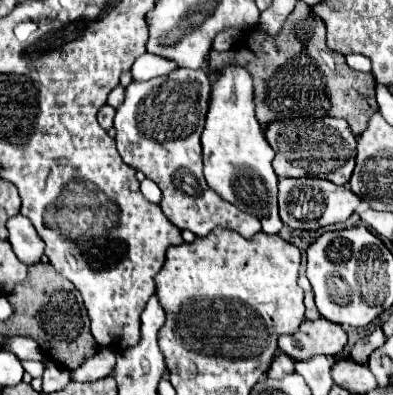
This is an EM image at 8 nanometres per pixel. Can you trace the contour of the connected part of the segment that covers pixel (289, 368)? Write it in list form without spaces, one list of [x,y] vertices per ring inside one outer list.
[[[278,354],[270,364],[268,378],[282,378],[282,376],[286,376],[290,372],[294,372],[294,360],[288,358],[286,354]]]

